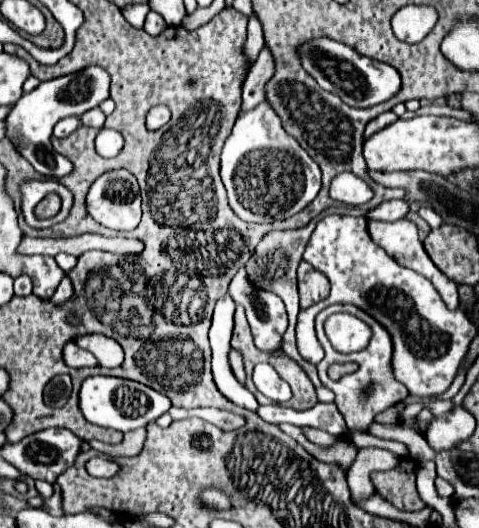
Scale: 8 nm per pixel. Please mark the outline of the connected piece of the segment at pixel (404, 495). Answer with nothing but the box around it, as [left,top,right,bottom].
[371,458,423,510]

